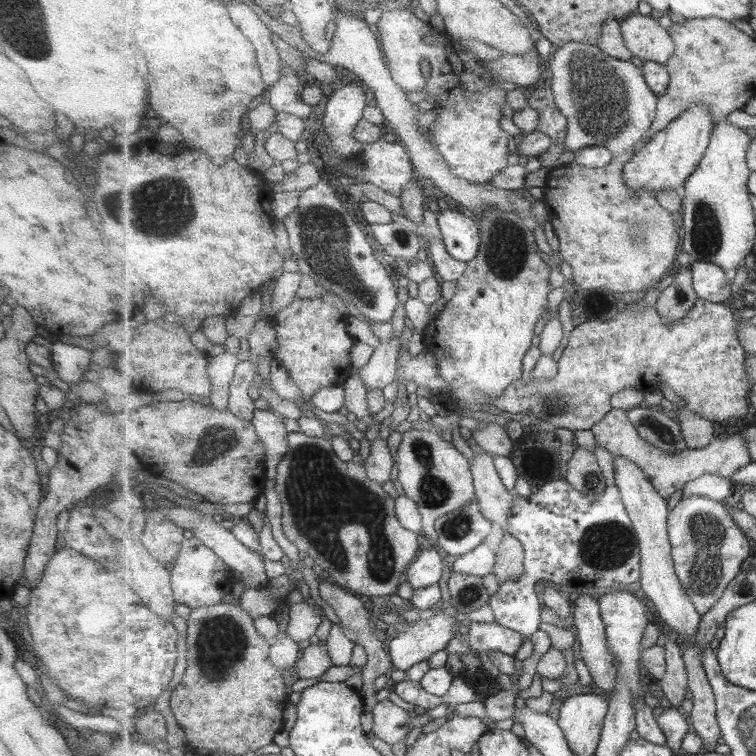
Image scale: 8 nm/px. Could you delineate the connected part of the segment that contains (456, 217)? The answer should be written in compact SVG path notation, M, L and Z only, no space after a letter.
M447 208L437 216L437 224L444 244L453 258L464 263L477 258L482 243L480 224L477 224L477 220Z

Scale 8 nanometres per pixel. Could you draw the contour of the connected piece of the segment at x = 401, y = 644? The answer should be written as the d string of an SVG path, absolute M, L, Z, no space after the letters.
M445 606L427 619L413 621L403 633L387 641L389 656L395 668L406 671L423 660L429 660L435 652L445 651L447 644L458 635L459 621L445 614Z

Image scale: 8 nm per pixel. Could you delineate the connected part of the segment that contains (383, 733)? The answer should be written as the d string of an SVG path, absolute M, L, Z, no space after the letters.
M388 699L379 701L371 711L373 714L374 734L389 745L395 742L405 742L407 733L411 730L409 722L412 713L403 710Z

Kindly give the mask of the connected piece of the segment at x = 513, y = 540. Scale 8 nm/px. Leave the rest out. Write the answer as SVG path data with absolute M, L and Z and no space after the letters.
M509 532L505 533L496 555L497 560L493 566L493 574L495 574L499 586L511 577L517 578L525 573L525 547L515 535Z

